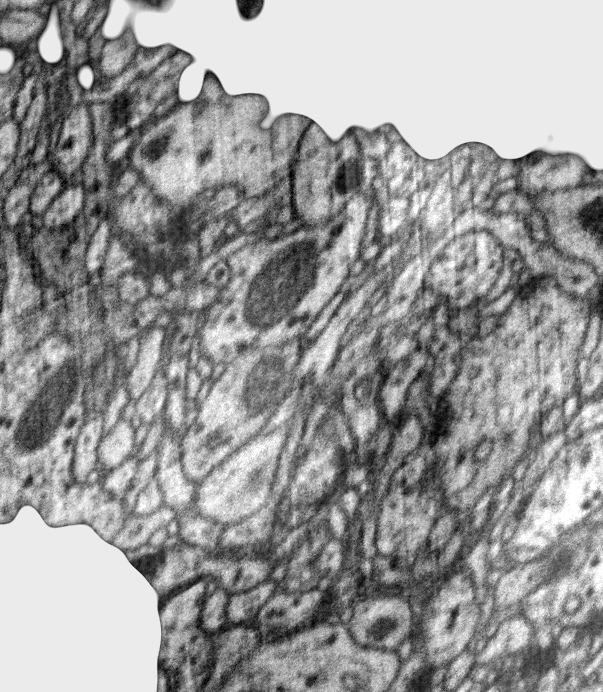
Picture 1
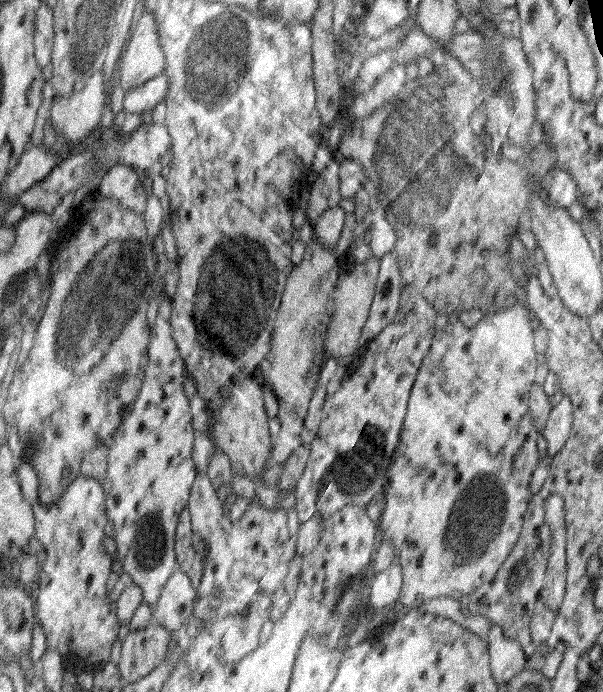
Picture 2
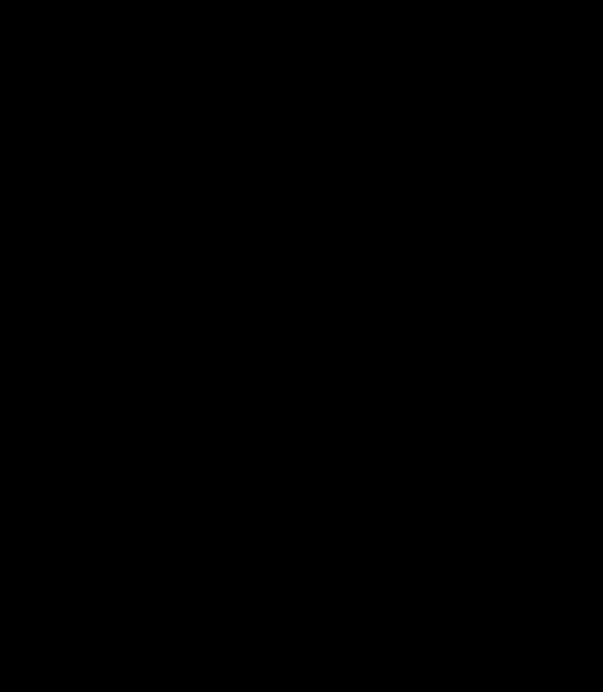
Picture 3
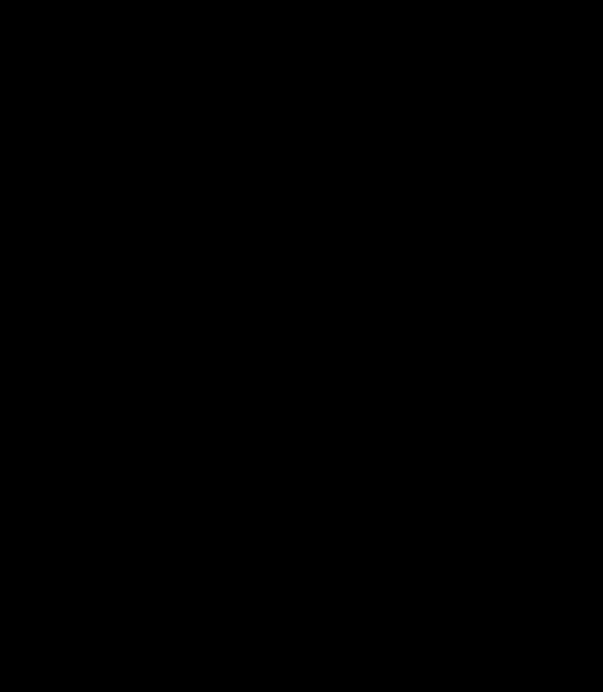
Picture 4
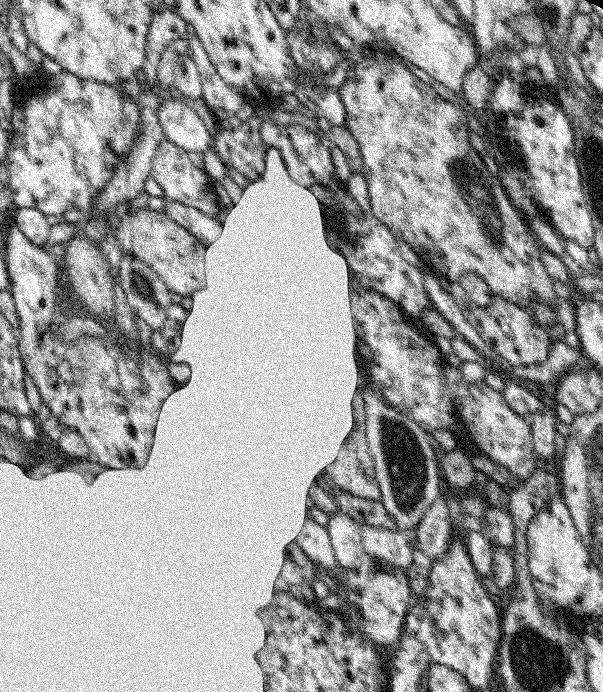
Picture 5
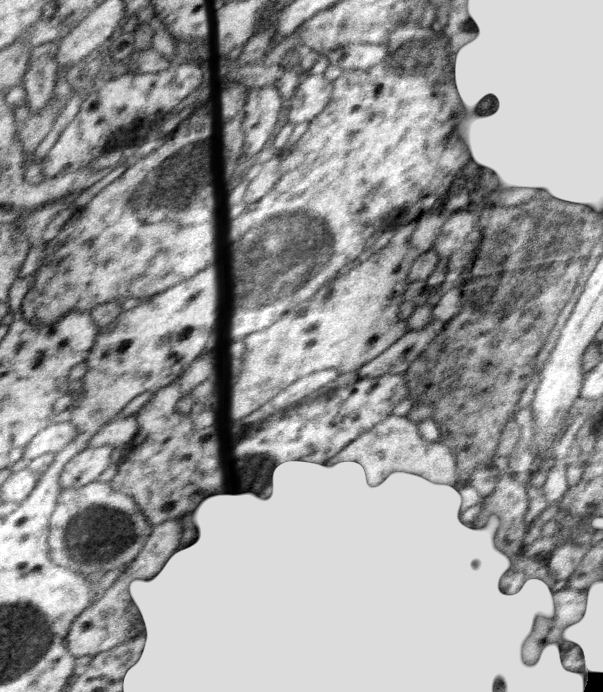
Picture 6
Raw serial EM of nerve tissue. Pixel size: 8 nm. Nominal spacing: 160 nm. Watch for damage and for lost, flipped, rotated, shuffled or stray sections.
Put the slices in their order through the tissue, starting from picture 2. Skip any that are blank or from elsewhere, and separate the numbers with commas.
2, 6, 5, 1

